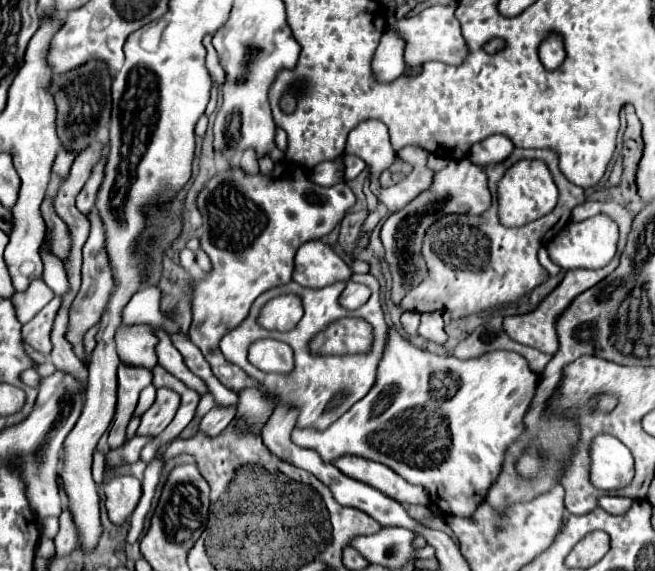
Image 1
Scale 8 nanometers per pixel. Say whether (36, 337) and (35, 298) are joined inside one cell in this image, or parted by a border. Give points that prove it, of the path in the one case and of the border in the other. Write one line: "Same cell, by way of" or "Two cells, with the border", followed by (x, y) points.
Two cells, with the border (23, 325), (32, 320), (55, 297)

